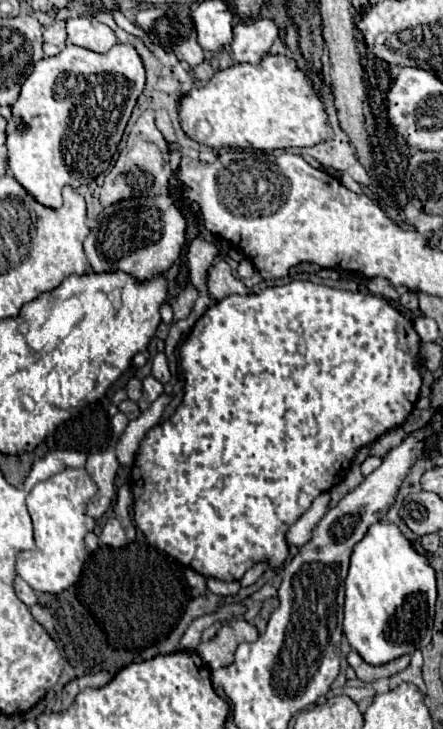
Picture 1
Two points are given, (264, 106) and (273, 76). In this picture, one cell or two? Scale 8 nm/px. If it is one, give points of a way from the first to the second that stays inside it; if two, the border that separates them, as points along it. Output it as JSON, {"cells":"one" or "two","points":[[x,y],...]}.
{"cells":"one","points":[[264,91]]}

